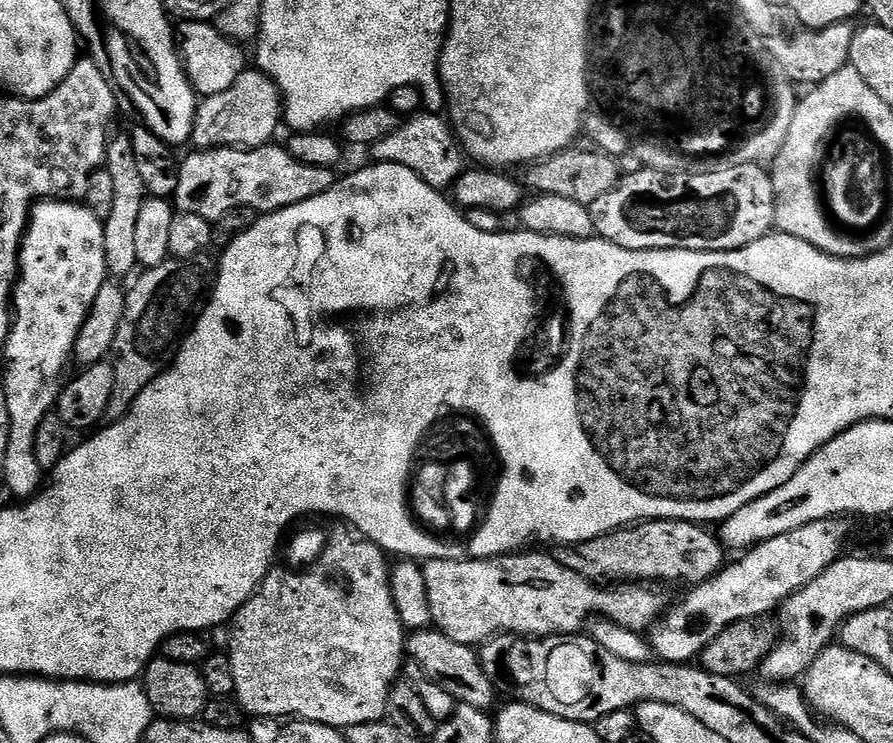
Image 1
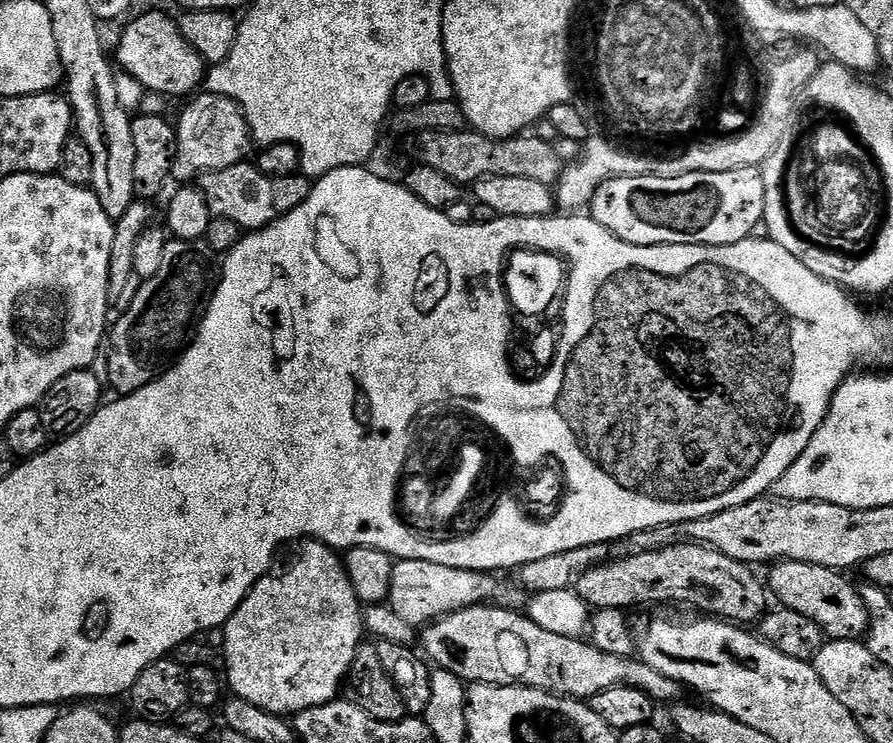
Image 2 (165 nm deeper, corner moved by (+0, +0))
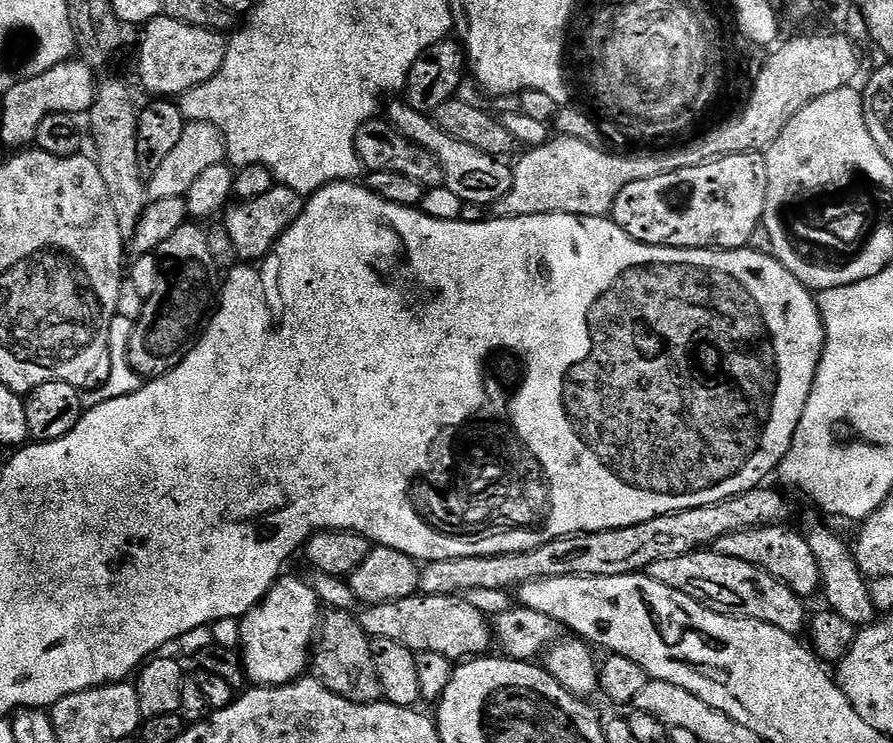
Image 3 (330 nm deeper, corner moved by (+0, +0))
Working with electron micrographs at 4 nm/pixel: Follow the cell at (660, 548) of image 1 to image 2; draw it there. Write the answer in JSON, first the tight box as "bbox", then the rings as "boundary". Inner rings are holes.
{"bbox":[574,542,770,626],"boundary":[[[681,542],[653,552],[630,554],[626,558],[613,559],[591,568],[574,585],[577,594],[589,607],[596,610],[630,610],[632,606],[654,602],[693,604],[704,611],[701,613],[740,626],[755,625],[769,611],[770,592],[765,581],[761,577],[759,580],[749,565],[726,558],[726,554],[707,544]]]}

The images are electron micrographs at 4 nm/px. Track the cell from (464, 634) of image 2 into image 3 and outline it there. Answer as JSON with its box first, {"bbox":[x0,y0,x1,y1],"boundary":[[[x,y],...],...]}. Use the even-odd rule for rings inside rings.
{"bbox":[358,594,494,662],"boundary":[[[417,594],[387,600],[384,604],[368,604],[365,609],[364,613],[359,613],[358,619],[369,637],[400,644],[413,654],[433,652],[451,662],[463,662],[487,653],[494,644],[489,617],[470,606],[463,595]]]}

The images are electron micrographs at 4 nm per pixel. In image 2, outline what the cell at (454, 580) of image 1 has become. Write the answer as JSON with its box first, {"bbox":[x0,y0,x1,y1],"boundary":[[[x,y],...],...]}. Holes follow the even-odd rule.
{"bbox":[390,560,508,626],"boundary":[[[396,560],[392,575],[390,605],[399,617],[415,626],[427,626],[433,620],[454,614],[463,608],[473,608],[476,604],[500,602],[508,588],[493,573],[475,568],[455,568],[442,566],[438,562],[421,560]]]}

